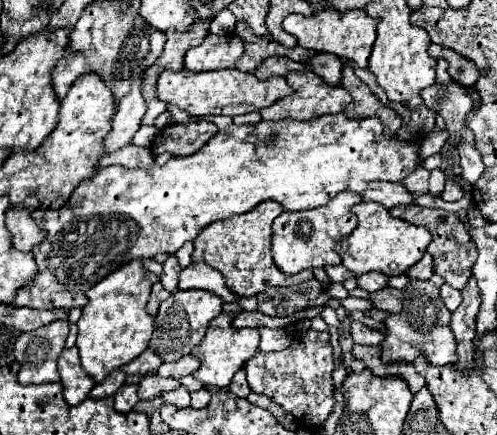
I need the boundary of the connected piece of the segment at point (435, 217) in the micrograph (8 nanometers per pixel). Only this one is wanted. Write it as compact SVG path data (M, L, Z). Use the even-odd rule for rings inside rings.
M418 204L394 206L394 208L390 208L390 214L394 218L400 218L400 220L406 220L406 222L428 228L428 232L432 234L428 254L434 260L434 272L438 276L442 276L446 280L446 284L450 284L454 288L462 288L468 282L468 278L472 274L472 266L474 266L476 258L478 258L478 250L476 250L476 244L466 234L466 228L458 220L458 216L454 216L454 214L446 212L446 210L440 210L440 208L422 208Z

